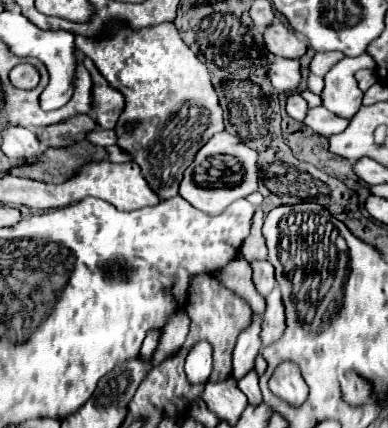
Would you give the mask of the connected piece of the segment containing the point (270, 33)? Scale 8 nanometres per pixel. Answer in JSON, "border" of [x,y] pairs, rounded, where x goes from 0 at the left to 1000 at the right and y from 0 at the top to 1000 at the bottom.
{"border":[[[701,51],[680,70],[686,112],[722,136],[773,136],[789,121],[789,103],[732,56]]]}

